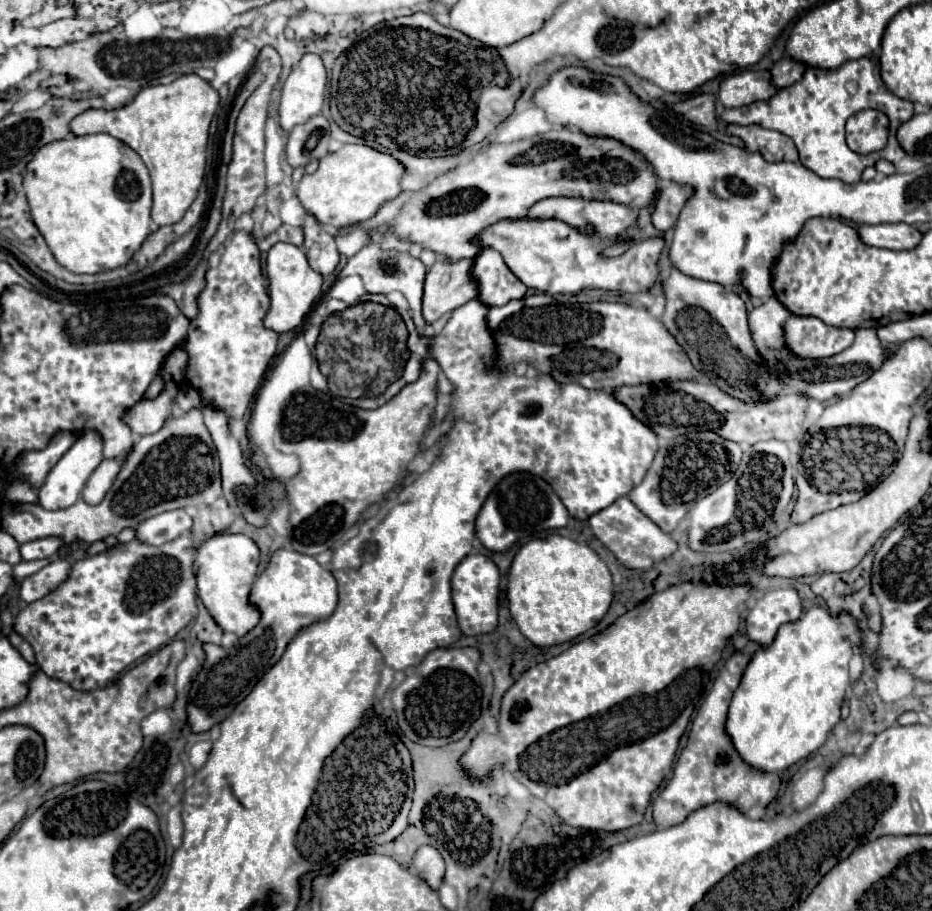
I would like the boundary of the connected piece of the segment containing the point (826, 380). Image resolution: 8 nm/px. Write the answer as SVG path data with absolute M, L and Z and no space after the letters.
M769 298L765 304L749 312L749 330L755 342L755 348L759 356L765 360L769 372L777 374L777 380L781 384L789 388L797 388L809 400L825 402L825 400L831 400L833 396L847 396L857 384L871 378L871 374L877 372L883 366L883 362L889 358L889 348L877 338L877 330L857 330L855 342L847 350L835 356L801 358L793 354L785 342L783 324L789 316L791 316L789 310L785 310L785 306L781 306L777 298Z

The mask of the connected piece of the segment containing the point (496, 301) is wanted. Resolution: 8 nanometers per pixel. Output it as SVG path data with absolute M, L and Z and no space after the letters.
M483 250L475 258L473 278L479 286L479 300L487 306L503 306L509 300L523 298L527 292L527 286L505 266L495 250Z

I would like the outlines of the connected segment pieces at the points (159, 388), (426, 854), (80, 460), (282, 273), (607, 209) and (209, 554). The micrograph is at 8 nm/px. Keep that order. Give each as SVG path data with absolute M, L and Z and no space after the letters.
M159 374L159 376L149 384L149 388L147 388L147 392L145 392L145 397L148 399L154 399L159 396L163 390L165 390L165 380L163 380L161 374Z
M423 844L417 848L413 856L413 868L417 870L417 876L423 878L433 890L437 890L439 884L443 882L445 862L441 854L437 854L437 850L433 850L433 846L429 844Z
M87 430L79 436L79 440L71 446L71 458L67 458L67 464L55 464L53 472L47 474L43 486L39 488L39 504L47 510L61 510L69 508L73 502L77 502L87 478L91 472L101 464L103 460L103 440L97 430Z
M277 242L269 250L269 256L267 256L267 280L269 280L271 308L269 308L267 316L265 316L265 326L269 330L279 332L279 334L299 328L303 324L305 314L311 310L313 302L321 294L323 276L317 274L309 266L303 248L293 246L293 244L285 244L285 242Z
M545 198L545 200L537 202L535 206L531 206L527 218L533 218L533 220L555 218L583 234L587 234L587 226L593 226L593 230L597 232L597 236L601 240L617 240L629 226L635 226L637 214L639 214L637 208L615 204L615 202L595 202L595 200L589 202L589 200L581 200L581 198Z
M215 532L197 548L195 564L199 598L209 610L209 614L225 632L233 632L239 638L245 636L259 622L259 612L253 606L249 606L249 590L257 576L259 564L257 544L245 534Z

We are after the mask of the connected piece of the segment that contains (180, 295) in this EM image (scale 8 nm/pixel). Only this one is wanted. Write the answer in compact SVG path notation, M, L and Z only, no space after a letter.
M203 256L203 260L197 264L195 272L187 278L188 281L160 287L157 292L169 294L187 318L195 318L197 316L197 294L203 290L206 284L205 270L207 270L207 256Z

